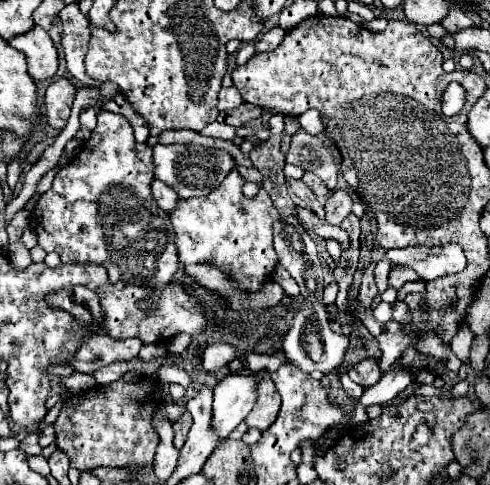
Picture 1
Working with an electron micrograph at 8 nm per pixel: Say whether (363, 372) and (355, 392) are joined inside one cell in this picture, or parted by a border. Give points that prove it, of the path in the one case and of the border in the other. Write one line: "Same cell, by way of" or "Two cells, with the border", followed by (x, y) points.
Two cells, with the border (347, 373), (350, 376), (350, 379), (354, 381), (354, 383), (357, 383), (358, 385), (360, 385), (360, 387), (363, 387), (365, 390)

